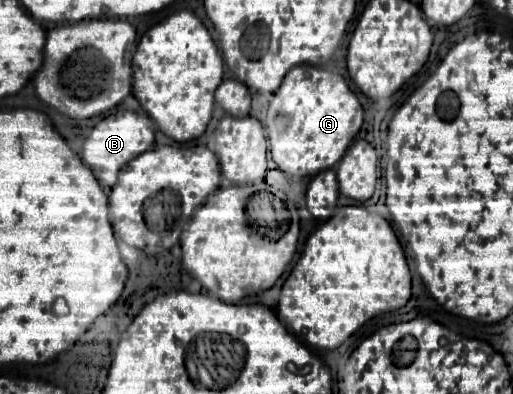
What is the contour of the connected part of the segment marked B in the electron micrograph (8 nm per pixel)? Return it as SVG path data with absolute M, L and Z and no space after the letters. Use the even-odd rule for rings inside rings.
M119 110L107 118L103 118L93 132L89 134L89 138L85 140L83 146L83 162L93 170L95 178L99 180L99 184L109 190L115 182L117 182L117 174L119 170L133 158L137 158L139 154L147 152L153 146L155 134L153 134L153 124L149 120L147 114L143 112L131 112L131 110Z

